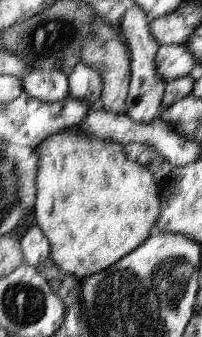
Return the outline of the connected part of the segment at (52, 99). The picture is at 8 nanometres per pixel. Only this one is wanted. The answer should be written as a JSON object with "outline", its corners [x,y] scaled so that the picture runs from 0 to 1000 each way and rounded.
{"outline":[[[183,208],[119,228],[124,273],[218,306],[287,306],[342,285],[337,228],[312,211]]]}

